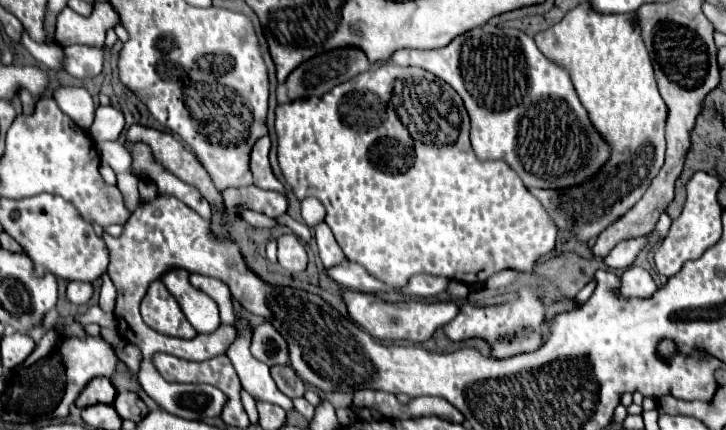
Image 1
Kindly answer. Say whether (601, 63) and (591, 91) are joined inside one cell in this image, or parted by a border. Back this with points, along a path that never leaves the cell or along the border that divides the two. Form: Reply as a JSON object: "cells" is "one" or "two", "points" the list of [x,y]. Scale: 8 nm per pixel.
{"cells":"one","points":[[603,78]]}

